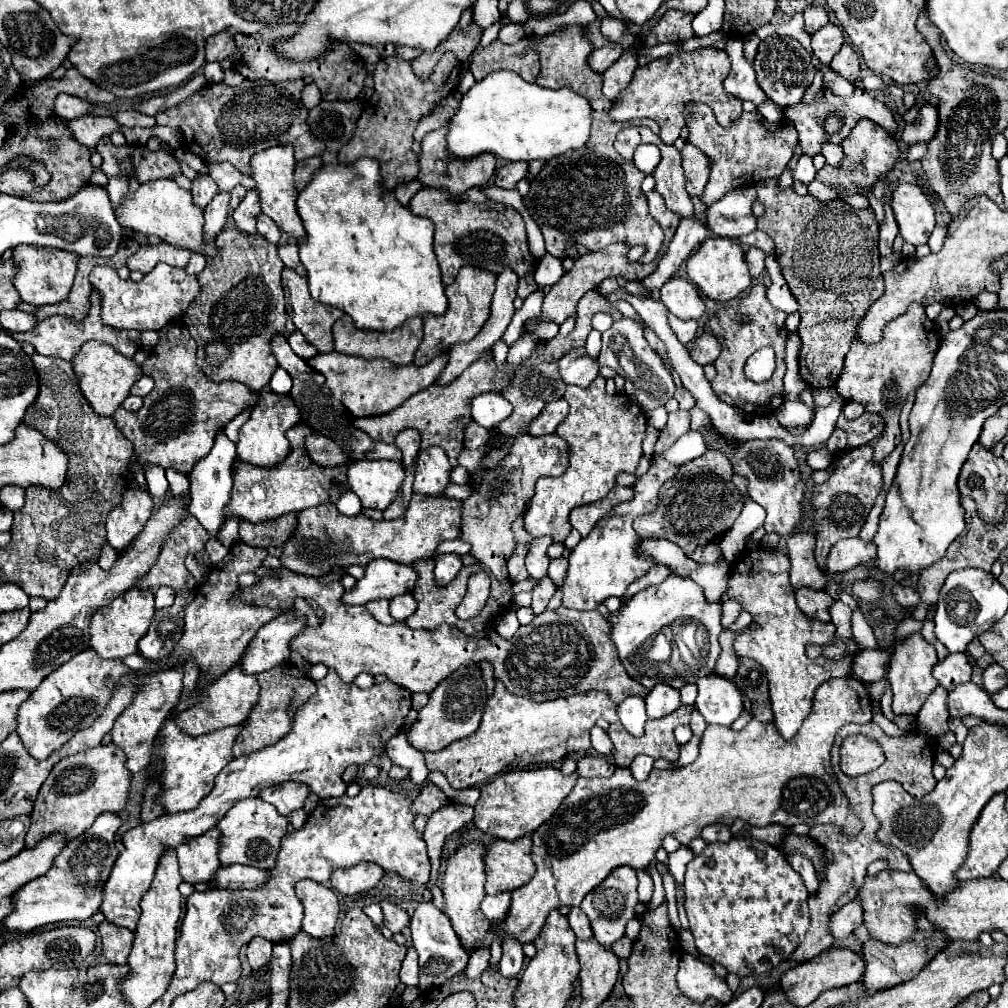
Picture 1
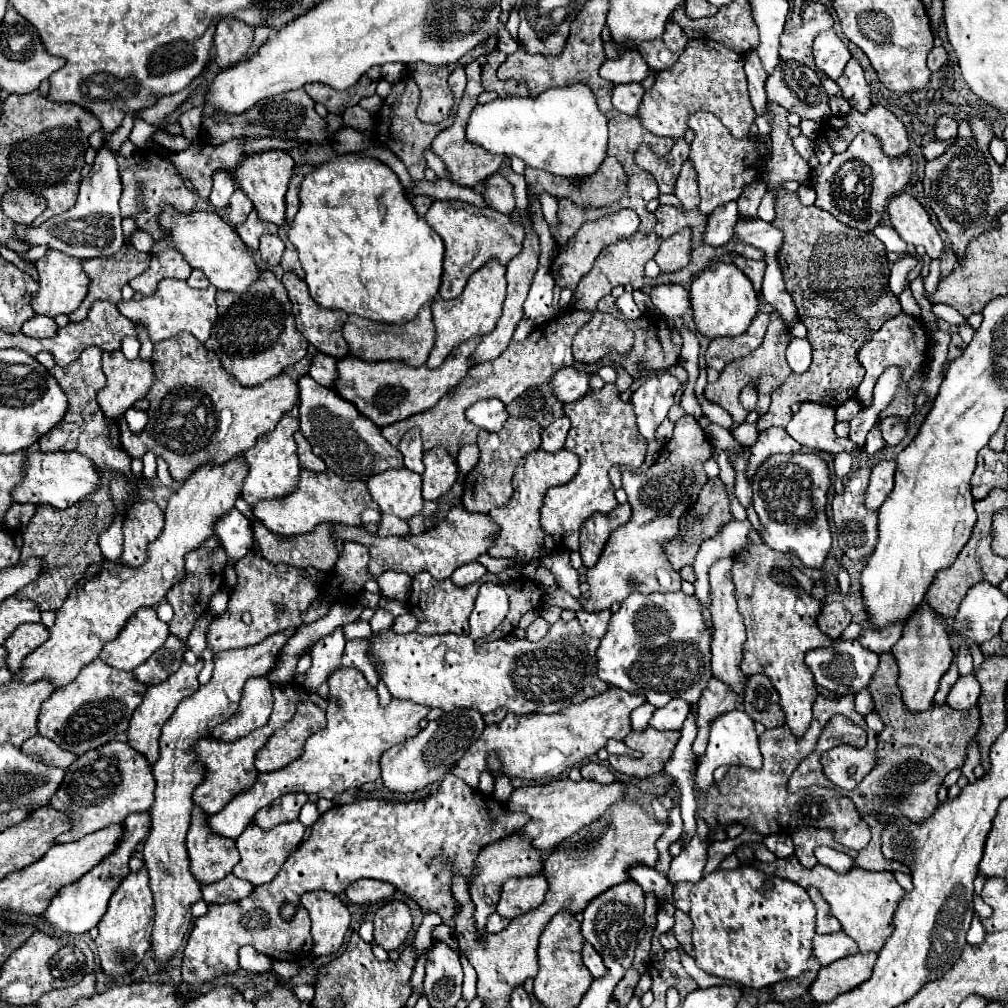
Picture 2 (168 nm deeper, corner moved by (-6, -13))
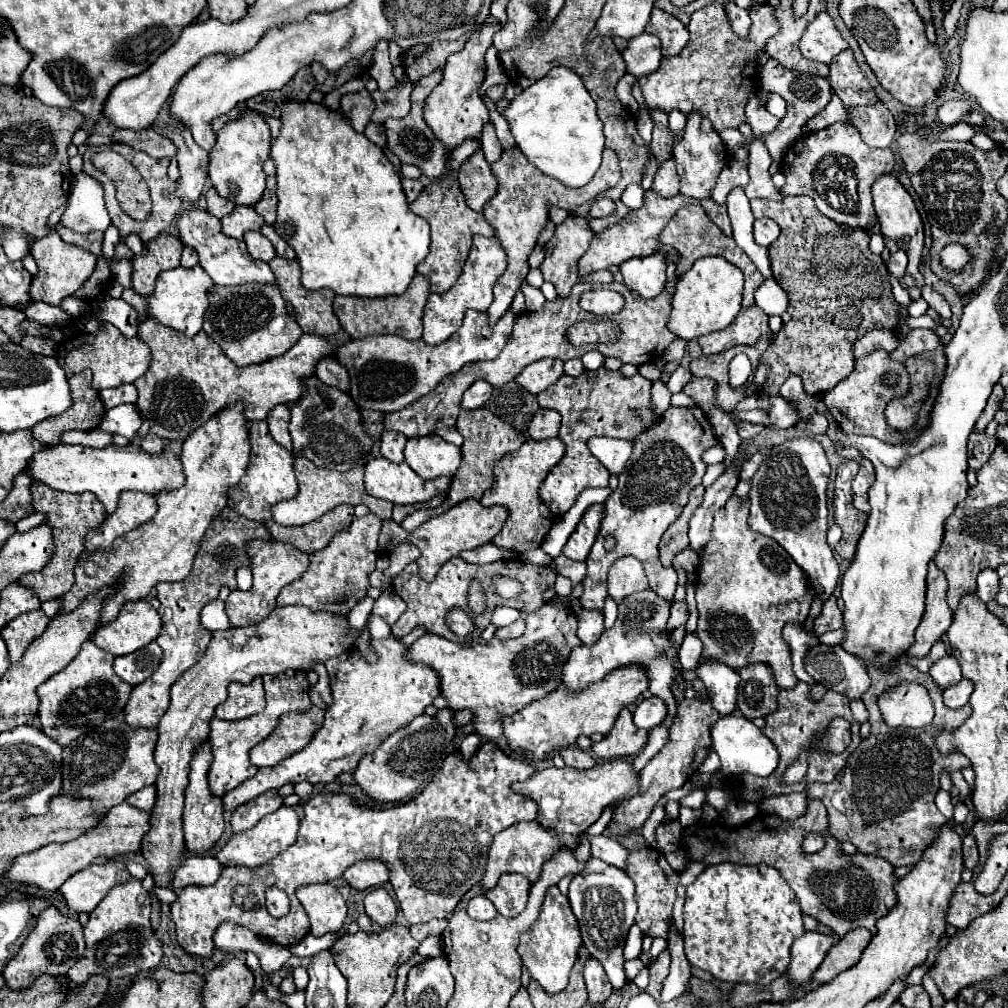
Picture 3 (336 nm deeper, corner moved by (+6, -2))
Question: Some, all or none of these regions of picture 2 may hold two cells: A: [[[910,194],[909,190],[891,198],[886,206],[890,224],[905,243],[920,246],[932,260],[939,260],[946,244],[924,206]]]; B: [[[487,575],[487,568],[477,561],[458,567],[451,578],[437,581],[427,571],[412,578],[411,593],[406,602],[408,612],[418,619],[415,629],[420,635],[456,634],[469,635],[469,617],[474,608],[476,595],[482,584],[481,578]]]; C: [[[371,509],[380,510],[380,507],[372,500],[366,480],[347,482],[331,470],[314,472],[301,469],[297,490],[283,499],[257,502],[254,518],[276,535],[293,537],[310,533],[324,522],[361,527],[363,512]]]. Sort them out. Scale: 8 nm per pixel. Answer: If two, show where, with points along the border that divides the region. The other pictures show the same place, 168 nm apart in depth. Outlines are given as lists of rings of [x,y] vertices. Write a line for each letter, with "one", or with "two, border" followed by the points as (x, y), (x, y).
A: one
B: two, border (449, 579), (461, 586), (474, 580), (480, 580)
C: one

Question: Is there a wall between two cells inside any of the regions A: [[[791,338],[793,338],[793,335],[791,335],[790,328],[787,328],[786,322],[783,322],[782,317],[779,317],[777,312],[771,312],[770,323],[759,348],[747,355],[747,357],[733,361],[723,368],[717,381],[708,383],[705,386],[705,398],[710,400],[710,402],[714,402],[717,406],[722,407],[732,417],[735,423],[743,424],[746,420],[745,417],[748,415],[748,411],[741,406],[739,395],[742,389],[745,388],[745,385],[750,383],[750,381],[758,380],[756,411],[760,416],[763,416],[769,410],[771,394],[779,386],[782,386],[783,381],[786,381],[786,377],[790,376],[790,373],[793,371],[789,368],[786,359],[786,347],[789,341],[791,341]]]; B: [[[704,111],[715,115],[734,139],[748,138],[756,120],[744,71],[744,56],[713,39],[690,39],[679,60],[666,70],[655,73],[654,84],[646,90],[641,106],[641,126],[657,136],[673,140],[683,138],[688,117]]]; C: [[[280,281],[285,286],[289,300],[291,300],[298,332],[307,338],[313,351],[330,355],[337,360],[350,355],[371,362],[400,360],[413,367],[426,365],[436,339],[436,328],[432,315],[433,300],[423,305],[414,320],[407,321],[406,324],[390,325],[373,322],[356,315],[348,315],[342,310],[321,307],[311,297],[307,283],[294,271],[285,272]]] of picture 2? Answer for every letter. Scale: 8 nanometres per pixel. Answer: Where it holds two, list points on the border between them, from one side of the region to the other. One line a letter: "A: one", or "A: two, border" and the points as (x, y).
A: one
B: one
C: two, border (348, 315), (342, 326), (341, 334), (347, 343), (349, 354)

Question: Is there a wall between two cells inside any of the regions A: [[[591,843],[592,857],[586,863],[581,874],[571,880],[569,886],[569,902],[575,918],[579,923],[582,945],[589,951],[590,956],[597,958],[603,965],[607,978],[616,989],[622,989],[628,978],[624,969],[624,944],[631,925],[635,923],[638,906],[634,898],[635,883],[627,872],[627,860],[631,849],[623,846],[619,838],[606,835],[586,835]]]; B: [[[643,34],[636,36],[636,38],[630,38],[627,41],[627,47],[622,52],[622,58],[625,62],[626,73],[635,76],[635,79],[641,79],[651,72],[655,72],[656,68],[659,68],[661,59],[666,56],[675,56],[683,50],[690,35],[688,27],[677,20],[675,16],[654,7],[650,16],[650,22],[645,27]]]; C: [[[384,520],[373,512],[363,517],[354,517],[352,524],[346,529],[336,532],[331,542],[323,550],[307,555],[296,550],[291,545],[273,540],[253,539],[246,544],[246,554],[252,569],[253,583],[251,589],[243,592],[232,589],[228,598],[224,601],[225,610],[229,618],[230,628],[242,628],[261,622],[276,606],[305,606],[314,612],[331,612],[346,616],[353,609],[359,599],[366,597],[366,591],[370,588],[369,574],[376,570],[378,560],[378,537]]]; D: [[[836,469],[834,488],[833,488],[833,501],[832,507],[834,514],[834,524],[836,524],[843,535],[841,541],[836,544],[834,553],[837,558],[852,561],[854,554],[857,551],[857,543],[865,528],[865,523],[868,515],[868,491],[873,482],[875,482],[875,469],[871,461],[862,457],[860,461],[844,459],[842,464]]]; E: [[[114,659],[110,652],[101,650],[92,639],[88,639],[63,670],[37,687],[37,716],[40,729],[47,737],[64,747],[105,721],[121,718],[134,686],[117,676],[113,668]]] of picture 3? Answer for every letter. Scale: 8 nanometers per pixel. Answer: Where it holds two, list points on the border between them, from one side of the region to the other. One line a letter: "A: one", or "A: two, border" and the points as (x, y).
A: two, border (592, 857), (597, 857), (607, 864), (623, 869)
B: two, border (646, 32), (652, 33), (658, 39), (660, 52), (663, 56)
C: two, border (309, 555), (308, 567), (299, 577), (288, 583), (277, 594), (275, 599), (276, 605)
D: two, border (859, 462), (858, 470), (851, 480), (851, 501), (858, 509), (867, 513)
E: one

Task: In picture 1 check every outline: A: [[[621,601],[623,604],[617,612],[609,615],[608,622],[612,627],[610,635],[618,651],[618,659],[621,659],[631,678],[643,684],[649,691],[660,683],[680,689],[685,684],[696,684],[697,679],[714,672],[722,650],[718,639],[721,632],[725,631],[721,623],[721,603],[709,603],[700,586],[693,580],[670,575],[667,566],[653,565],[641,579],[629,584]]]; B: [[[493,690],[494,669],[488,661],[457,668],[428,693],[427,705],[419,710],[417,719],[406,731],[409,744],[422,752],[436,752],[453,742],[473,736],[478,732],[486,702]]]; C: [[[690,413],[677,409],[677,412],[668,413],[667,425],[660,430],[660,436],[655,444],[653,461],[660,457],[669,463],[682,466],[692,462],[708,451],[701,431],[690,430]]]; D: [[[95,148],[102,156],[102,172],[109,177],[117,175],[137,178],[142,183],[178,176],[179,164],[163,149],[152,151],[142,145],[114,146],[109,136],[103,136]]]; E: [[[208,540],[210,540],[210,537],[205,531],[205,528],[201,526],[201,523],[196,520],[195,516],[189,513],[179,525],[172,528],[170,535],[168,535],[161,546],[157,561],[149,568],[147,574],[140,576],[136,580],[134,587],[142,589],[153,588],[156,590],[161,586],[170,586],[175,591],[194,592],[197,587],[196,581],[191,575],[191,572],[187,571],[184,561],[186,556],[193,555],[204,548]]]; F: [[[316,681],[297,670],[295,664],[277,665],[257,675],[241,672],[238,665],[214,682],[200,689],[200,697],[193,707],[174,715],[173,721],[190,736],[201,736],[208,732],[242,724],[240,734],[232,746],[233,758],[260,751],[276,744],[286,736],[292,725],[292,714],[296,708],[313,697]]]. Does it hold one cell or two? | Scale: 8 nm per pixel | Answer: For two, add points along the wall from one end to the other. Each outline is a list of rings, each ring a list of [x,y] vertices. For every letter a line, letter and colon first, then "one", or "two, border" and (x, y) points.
A: two, border (670, 575), (655, 585), (637, 591), (623, 602)
B: two, border (480, 663), (482, 679), (489, 695)
C: two, border (689, 431), (681, 435), (664, 450), (655, 454)
D: one
E: one
F: two, border (256, 675), (259, 686), (257, 702), (250, 709), (243, 724)

